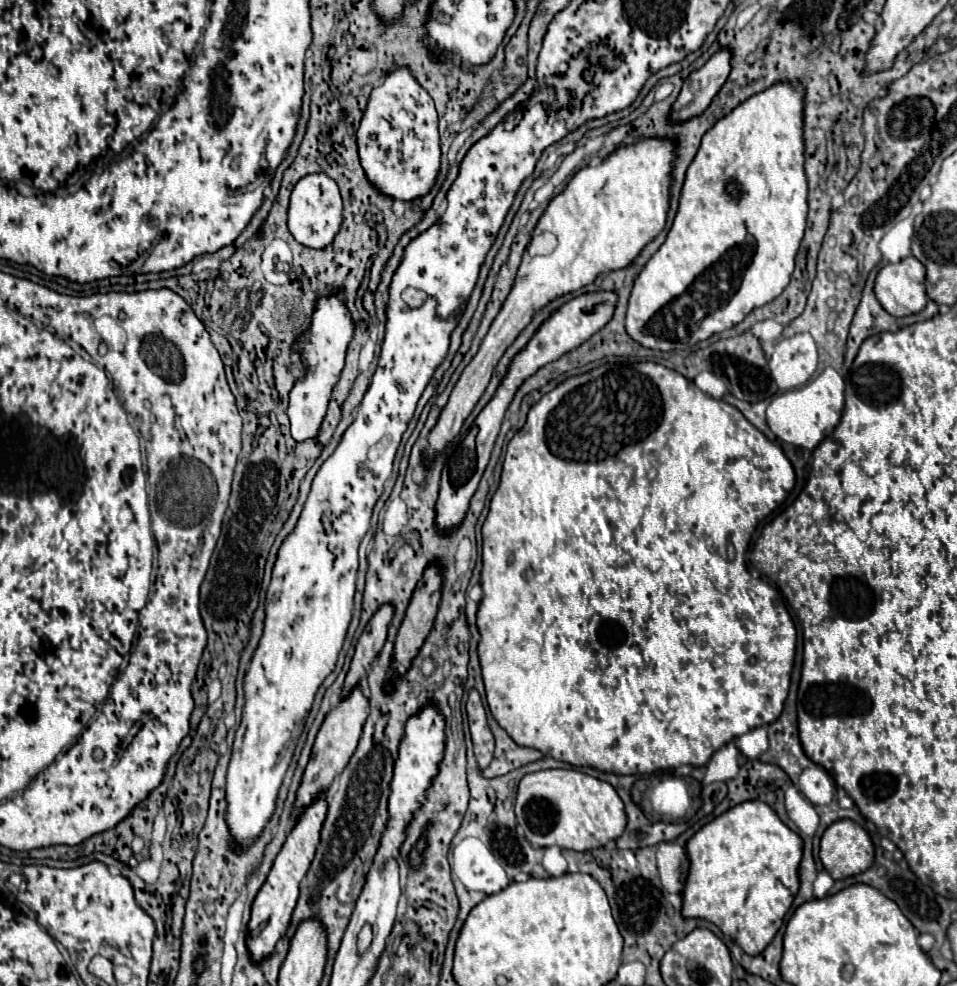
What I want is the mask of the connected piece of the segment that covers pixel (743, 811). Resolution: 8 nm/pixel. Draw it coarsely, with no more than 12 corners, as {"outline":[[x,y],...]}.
{"outline":[[762,801],[696,831],[682,915],[758,955],[802,839]]}

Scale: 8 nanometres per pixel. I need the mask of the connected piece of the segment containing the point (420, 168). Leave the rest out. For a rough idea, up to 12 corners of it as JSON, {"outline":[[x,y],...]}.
{"outline":[[408,67],[372,89],[368,179],[400,201],[440,169],[438,115]]}

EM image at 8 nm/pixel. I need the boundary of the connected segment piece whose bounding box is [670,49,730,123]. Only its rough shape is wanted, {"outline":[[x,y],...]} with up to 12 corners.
{"outline":[[730,51],[688,75],[670,121],[684,123],[710,105],[730,73]]}

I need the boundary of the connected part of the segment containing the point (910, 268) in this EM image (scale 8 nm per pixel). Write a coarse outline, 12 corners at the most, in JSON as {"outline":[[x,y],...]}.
{"outline":[[914,257],[876,275],[876,299],[894,317],[928,301],[926,269]]}

